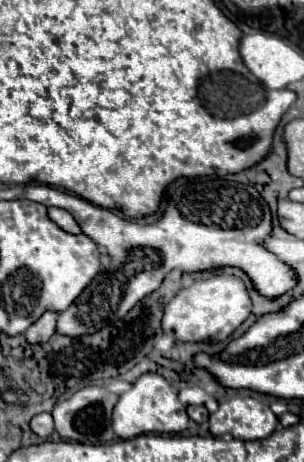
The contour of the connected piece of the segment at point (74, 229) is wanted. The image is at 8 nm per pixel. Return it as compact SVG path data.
M48 208L48 218L52 222L56 222L62 230L70 232L70 234L80 234L80 226L78 222L74 220L74 216L62 208Z

